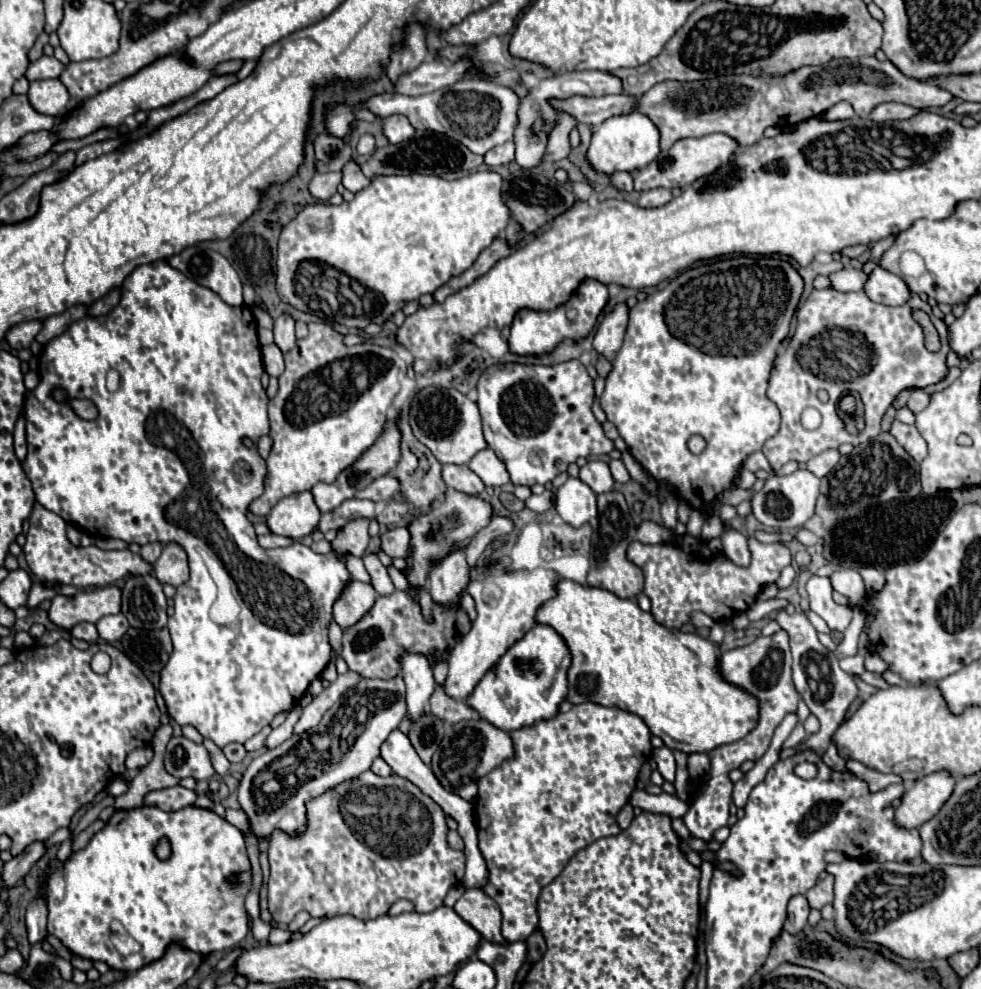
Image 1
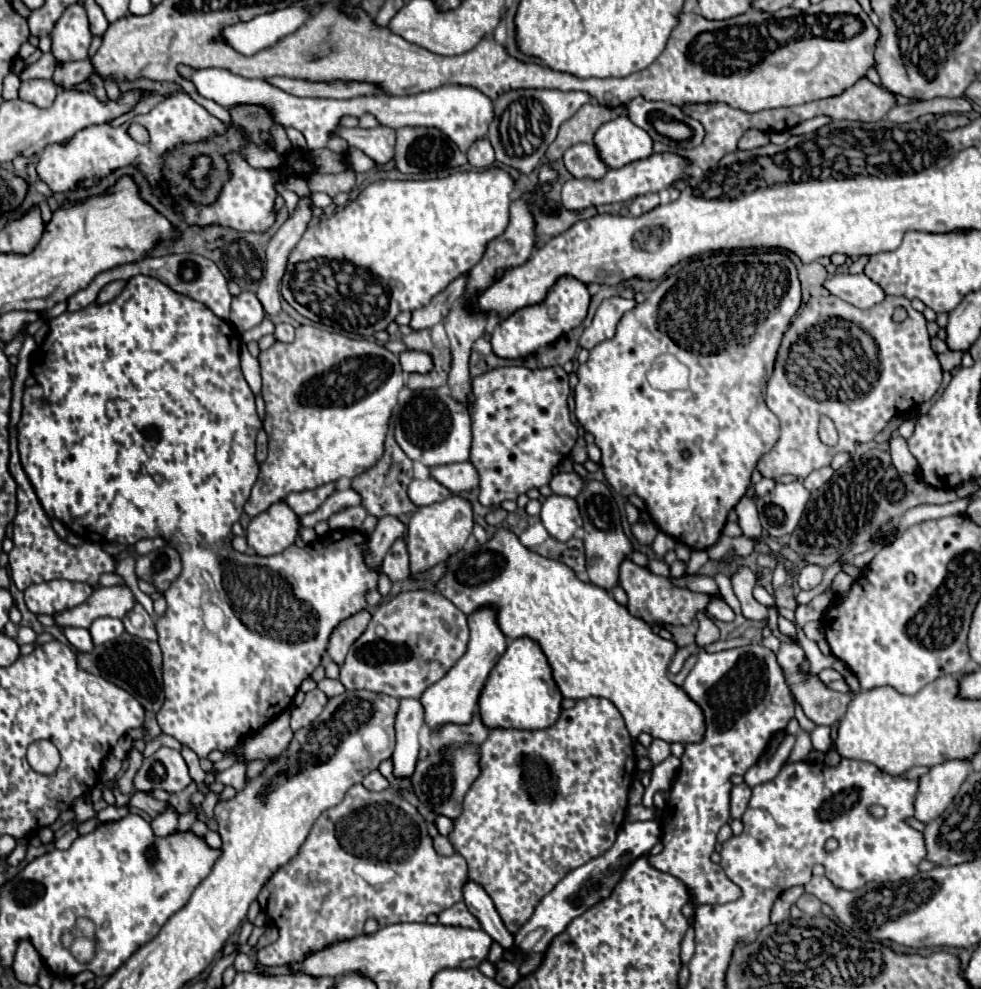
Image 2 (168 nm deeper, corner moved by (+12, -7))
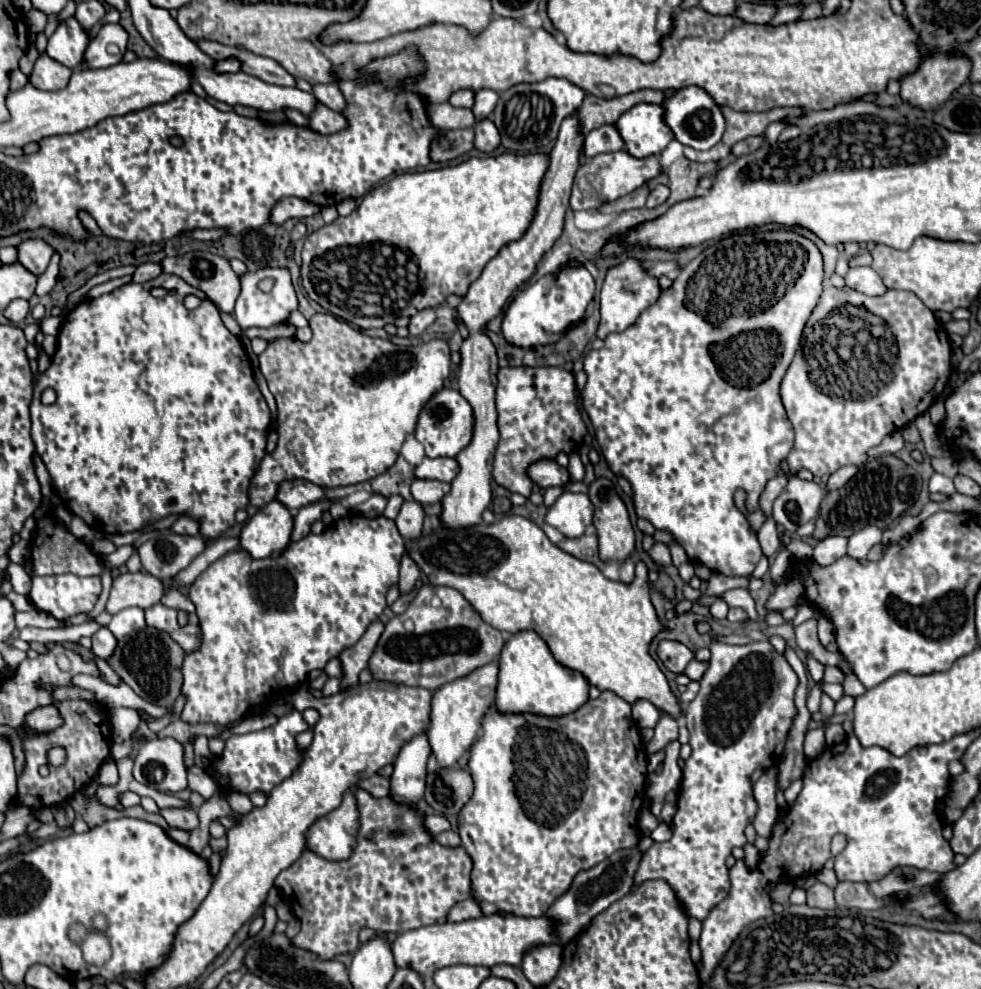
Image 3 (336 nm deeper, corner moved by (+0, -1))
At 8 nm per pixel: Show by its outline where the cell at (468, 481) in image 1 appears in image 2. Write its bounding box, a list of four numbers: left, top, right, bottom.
[408,464,450,507]

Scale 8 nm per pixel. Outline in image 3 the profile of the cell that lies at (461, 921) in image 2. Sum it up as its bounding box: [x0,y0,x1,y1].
[448,899,482,921]

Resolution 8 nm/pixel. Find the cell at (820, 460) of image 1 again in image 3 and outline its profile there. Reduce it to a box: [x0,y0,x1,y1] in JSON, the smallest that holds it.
[826,465,858,491]

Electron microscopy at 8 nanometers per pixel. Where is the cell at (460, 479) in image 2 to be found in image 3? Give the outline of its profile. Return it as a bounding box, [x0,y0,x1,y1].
[416,457,458,481]

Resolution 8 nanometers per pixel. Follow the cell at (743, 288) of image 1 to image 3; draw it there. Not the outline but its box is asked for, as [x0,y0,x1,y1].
[584,229,824,577]

